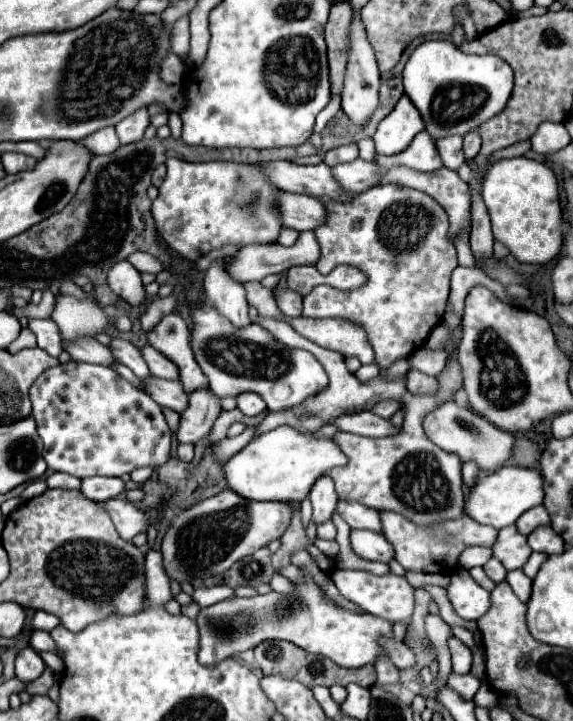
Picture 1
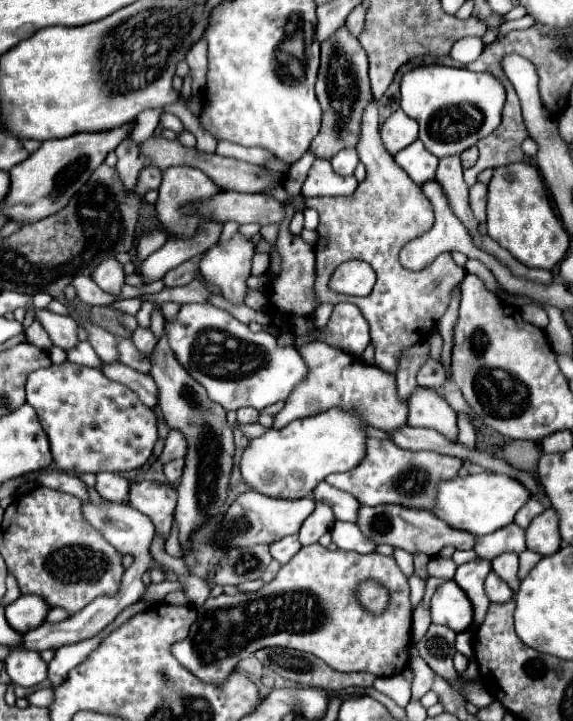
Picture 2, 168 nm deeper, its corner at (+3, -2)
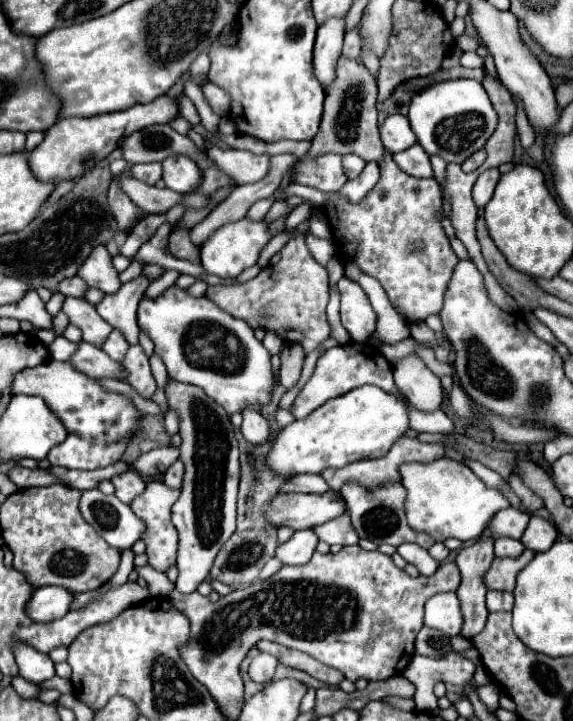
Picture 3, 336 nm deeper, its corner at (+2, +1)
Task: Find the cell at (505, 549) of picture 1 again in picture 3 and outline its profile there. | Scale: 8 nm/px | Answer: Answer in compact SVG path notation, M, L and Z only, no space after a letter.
M506 508L506 510L500 510L488 524L488 530L492 532L492 538L514 538L514 540L520 540L522 538L522 532L528 524L530 516L516 510L516 508Z

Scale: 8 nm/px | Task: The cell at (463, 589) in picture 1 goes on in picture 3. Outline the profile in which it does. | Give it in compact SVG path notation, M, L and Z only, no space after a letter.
M440 592L426 602L426 614L424 614L426 626L442 630L448 636L458 636L464 626L462 620L464 618L456 592Z

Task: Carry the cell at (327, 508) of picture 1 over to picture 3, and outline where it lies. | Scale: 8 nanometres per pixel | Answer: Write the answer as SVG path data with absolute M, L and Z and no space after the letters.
M298 530L294 532L294 536L280 544L276 548L276 558L282 564L304 564L312 558L312 552L316 550L318 544L318 536L314 530Z

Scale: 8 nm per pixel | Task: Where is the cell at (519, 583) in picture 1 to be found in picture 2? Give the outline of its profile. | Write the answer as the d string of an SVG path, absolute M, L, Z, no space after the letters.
M503 553L503 555L497 555L495 561L493 561L493 571L495 571L513 591L519 589L517 565L519 565L517 553Z

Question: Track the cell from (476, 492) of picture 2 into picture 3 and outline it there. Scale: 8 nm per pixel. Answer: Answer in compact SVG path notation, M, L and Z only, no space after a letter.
M440 458L432 464L404 464L400 468L402 486L406 488L406 516L410 528L428 532L436 542L446 538L476 540L492 516L510 506L510 500L498 488L488 488L466 466L452 458Z

